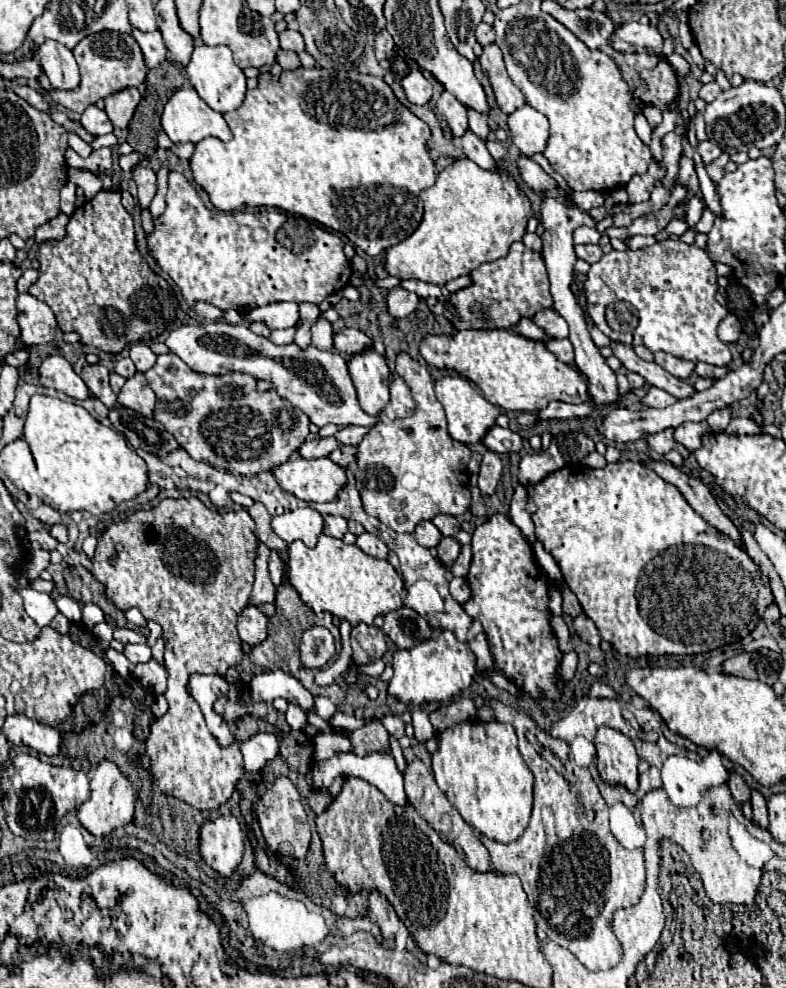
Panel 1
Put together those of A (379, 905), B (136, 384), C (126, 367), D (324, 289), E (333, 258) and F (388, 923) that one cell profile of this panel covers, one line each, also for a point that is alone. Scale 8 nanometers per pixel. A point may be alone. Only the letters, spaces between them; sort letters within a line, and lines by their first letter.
A F
B
C
D E

